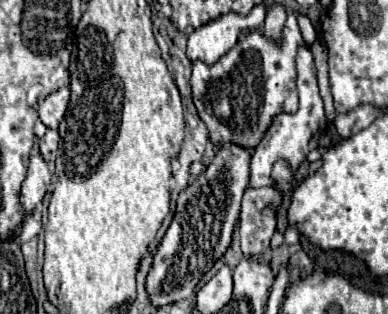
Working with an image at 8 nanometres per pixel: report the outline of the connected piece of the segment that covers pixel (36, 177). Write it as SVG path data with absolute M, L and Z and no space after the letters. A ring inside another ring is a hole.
M32 154L30 168L28 168L26 180L22 184L22 192L20 192L20 200L22 200L26 212L32 212L34 206L38 202L42 202L42 198L48 192L50 182L52 182L52 174L48 170L48 164L44 162L44 158L40 154Z

